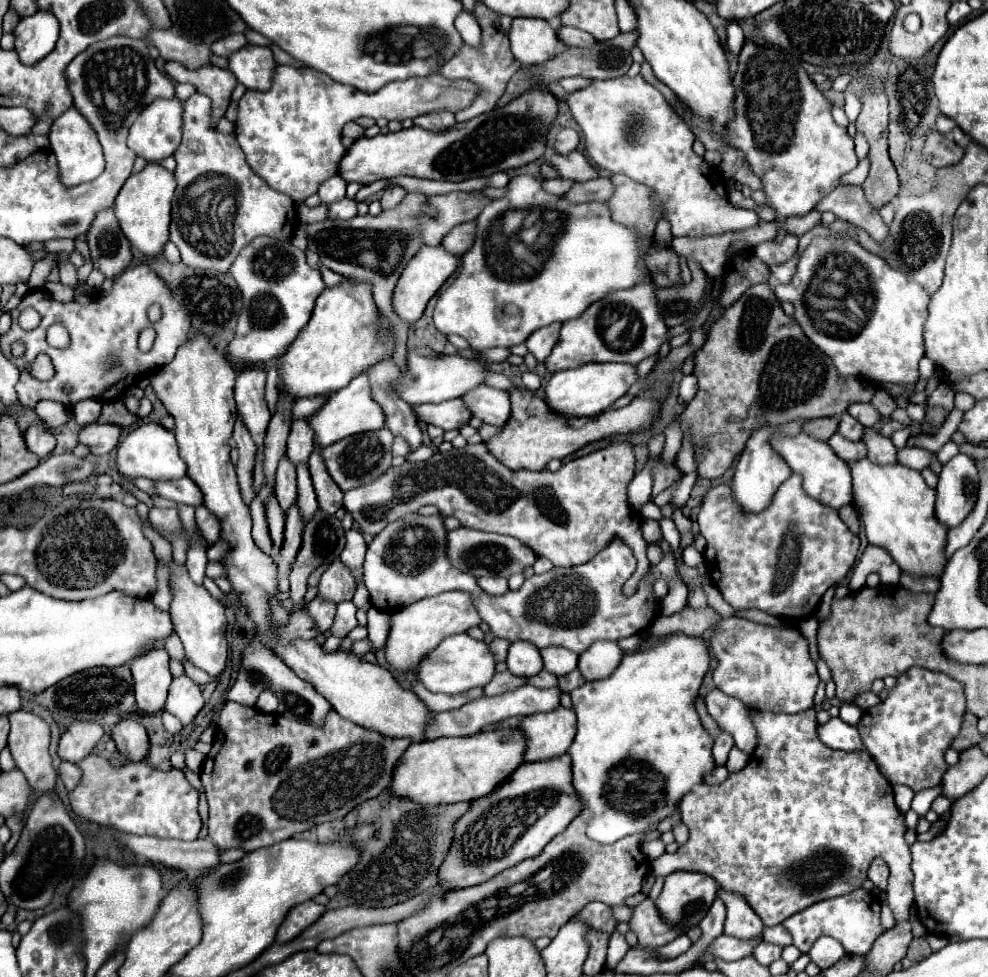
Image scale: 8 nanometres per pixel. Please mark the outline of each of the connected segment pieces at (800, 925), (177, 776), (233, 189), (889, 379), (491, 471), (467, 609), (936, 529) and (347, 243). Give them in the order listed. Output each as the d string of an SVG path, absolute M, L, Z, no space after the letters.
M858 888L846 896L830 898L818 904L812 904L804 912L784 920L784 928L792 934L792 944L805 954L820 936L836 938L846 954L866 954L879 936L886 932L880 922L880 900L864 888Z
M88 754L78 762L82 770L80 784L70 792L70 808L74 814L120 832L136 836L156 836L174 840L196 840L202 828L198 814L198 792L188 784L176 768L162 772L146 762L128 762L122 768L112 768L106 756Z
M196 92L184 102L182 142L174 158L178 186L172 200L170 240L180 250L180 258L186 266L228 272L240 248L252 238L266 234L288 240L296 230L294 200L272 190L250 170L234 134L220 134L212 126L208 96Z
M814 238L802 252L796 274L788 284L774 288L780 302L794 304L794 320L804 328L804 334L820 348L836 366L838 376L862 378L872 384L916 384L918 362L924 356L924 324L928 318L930 294L904 272L896 272L886 260L868 252L854 238Z
M614 440L606 448L594 450L582 458L566 462L560 470L510 470L500 464L486 446L480 444L466 444L464 448L452 448L452 452L436 452L426 462L404 462L402 466L392 466L380 480L372 484L364 484L364 488L356 488L352 492L344 492L344 510L352 514L354 522L360 526L364 534L376 536L386 524L398 520L408 512L416 512L420 506L434 504L444 516L458 518L466 528L482 530L482 532L496 532L504 536L518 538L522 544L534 550L536 556L548 558L554 566L570 568L576 564L590 562L600 550L604 550L614 538L620 538L626 546L632 548L638 566L636 572L624 584L624 594L632 596L638 590L640 580L646 576L650 562L646 558L648 542L642 538L640 530L640 514L630 508L628 504L628 484L634 478L634 446L628 440Z
M442 592L432 598L422 598L410 606L404 606L400 612L392 614L390 632L384 646L386 662L398 672L416 672L416 664L432 650L440 640L466 632L470 626L478 626L482 620L472 604L468 592Z
M870 460L850 462L854 478L854 500L862 508L862 520L866 536L872 544L888 548L888 554L900 564L900 570L920 578L940 578L948 560L944 560L944 540L948 540L948 528L936 520L934 494L936 490L924 484L918 470L902 464L876 466Z
M406 194L406 198L394 208L384 210L378 216L354 216L350 220L324 220L318 224L308 224L308 248L318 252L320 264L338 272L354 282L372 284L374 302L380 312L390 318L392 310L392 290L398 276L402 274L408 260L420 250L422 242L418 236L418 214L426 202L424 194Z

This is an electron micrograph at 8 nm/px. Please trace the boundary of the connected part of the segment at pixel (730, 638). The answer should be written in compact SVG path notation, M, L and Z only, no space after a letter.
M722 618L708 640L716 658L714 684L718 690L742 700L758 712L798 714L812 708L818 688L816 664L808 652L808 640L792 626L766 626L742 618Z

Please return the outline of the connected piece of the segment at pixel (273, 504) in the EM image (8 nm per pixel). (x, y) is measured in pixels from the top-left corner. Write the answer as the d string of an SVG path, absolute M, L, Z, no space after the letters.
M268 498L266 502L266 516L268 516L268 528L270 528L270 536L272 536L272 542L274 542L274 548L278 550L282 546L282 540L284 540L284 512L280 510L276 498Z

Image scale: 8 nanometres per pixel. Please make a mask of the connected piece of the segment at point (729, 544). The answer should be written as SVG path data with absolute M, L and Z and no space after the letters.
M792 474L784 484L780 484L772 504L758 514L744 512L740 504L736 504L730 484L722 482L704 494L696 522L700 534L706 538L704 566L724 600L732 608L760 608L772 616L784 616L792 620L814 616L824 592L830 586L838 586L850 572L860 548L858 536L848 530L838 512L822 506L802 490L802 478L798 474Z

